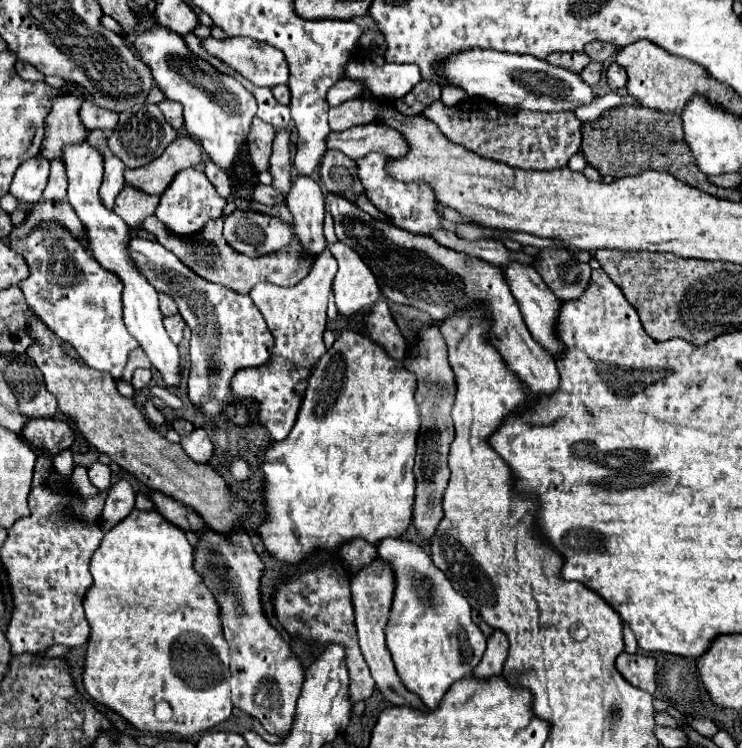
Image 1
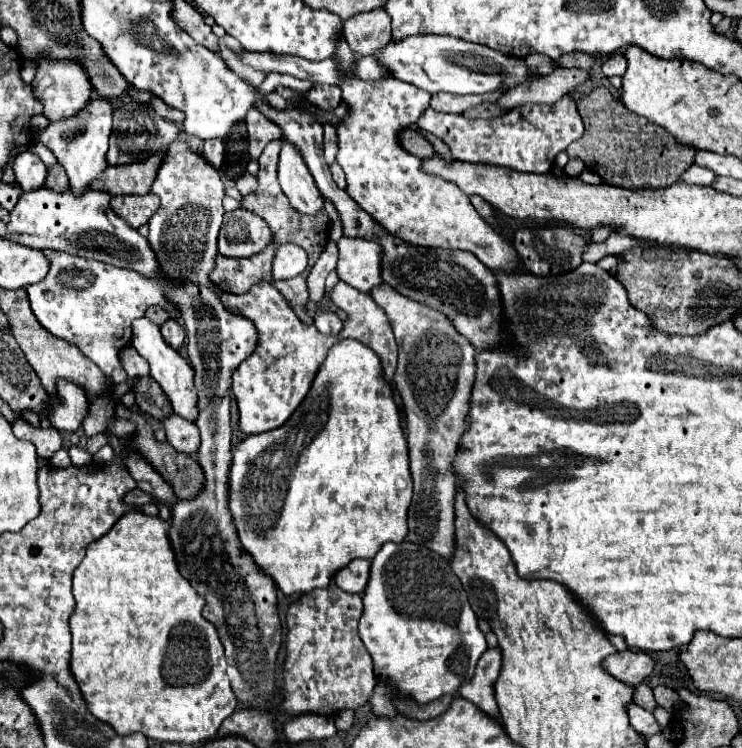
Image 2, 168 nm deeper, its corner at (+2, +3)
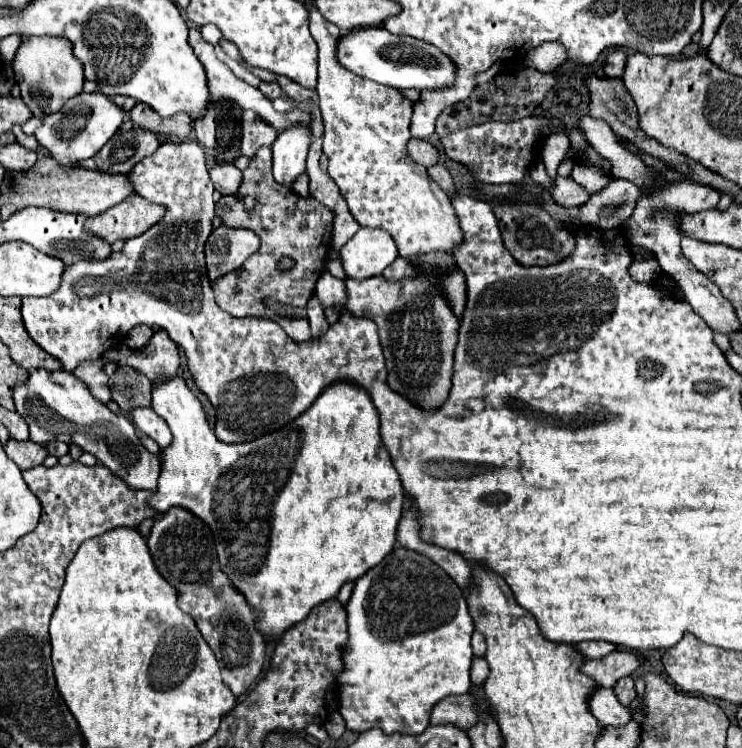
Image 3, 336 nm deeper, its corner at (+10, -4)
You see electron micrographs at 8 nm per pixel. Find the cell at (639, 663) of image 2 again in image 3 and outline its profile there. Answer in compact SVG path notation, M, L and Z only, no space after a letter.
M612 651L606 657L600 659L586 659L580 667L580 671L588 677L592 677L600 687L614 687L614 683L620 677L630 675L638 669L638 659L634 653L628 651Z

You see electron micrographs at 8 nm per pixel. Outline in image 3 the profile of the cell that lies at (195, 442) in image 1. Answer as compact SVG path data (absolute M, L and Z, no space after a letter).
M134 407L130 411L130 419L142 433L152 437L160 447L170 445L172 433L170 433L168 425L154 413L152 407Z

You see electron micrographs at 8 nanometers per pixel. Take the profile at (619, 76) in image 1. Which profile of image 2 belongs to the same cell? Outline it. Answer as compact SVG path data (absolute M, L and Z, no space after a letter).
M614 52L612 56L608 56L602 64L602 74L606 78L612 78L612 76L622 76L626 72L626 58L620 54L620 52Z

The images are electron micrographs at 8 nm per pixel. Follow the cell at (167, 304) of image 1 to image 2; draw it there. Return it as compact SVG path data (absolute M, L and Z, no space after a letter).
M150 306L150 308L146 310L146 316L160 326L160 324L164 324L164 322L170 318L170 312L166 312L162 306Z

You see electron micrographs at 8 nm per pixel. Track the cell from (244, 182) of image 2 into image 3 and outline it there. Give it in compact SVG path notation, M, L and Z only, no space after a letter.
M216 163L210 169L210 179L216 191L222 195L234 195L242 183L242 171L232 163Z

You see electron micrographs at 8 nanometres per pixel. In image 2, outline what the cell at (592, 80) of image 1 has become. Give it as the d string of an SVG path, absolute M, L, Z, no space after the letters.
M558 68L548 76L542 76L534 82L526 82L518 88L512 88L508 92L504 92L496 104L502 110L512 110L520 104L530 104L530 102L546 102L552 104L556 102L560 96L574 92L576 86L584 84L586 80L590 80L590 72L578 70L578 68Z

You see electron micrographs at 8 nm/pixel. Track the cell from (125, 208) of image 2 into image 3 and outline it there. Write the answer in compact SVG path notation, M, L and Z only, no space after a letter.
M134 195L124 203L116 205L114 209L108 209L98 217L88 219L84 229L100 239L106 239L108 243L114 243L116 239L132 239L142 235L162 217L164 217L162 205L148 203L146 199Z

